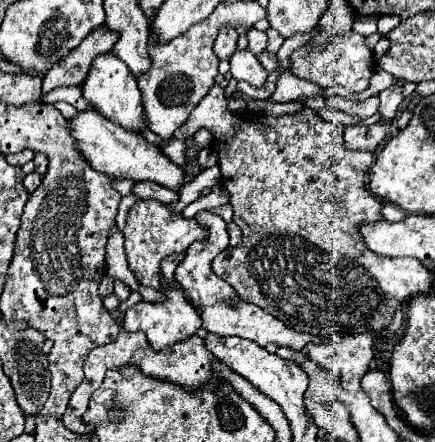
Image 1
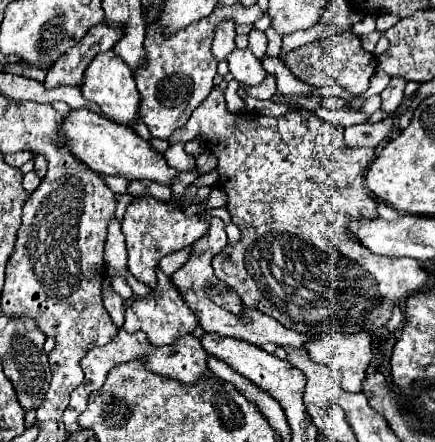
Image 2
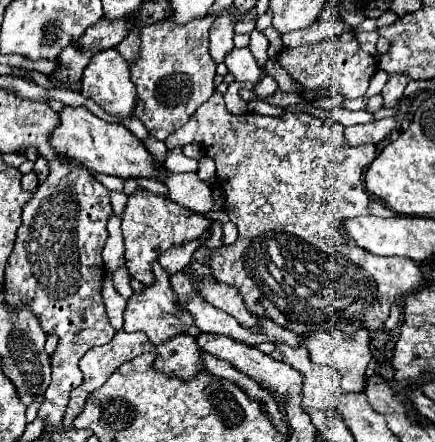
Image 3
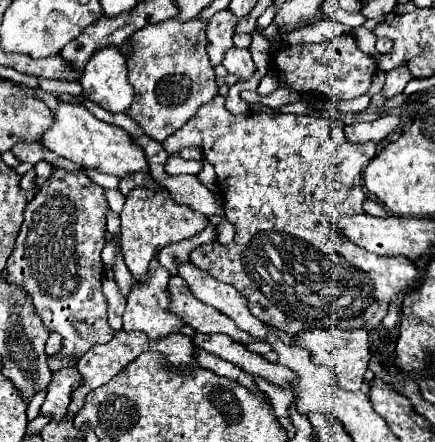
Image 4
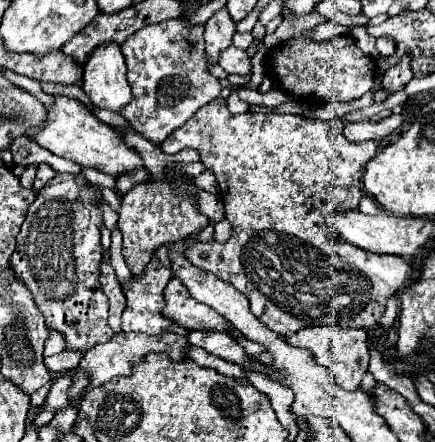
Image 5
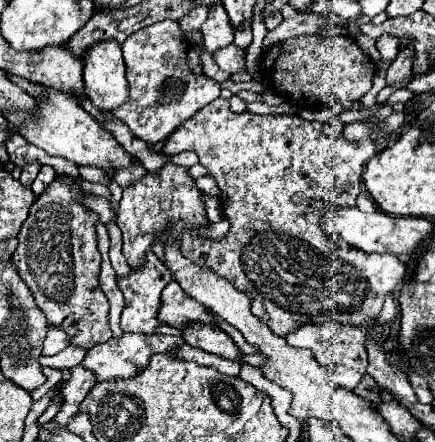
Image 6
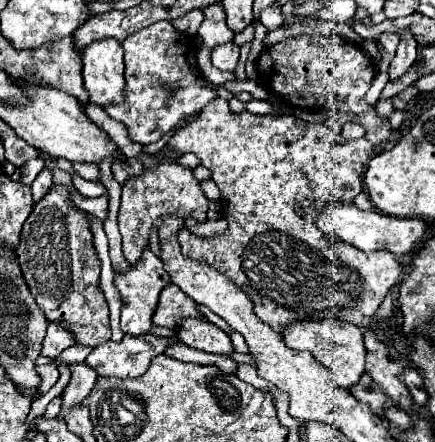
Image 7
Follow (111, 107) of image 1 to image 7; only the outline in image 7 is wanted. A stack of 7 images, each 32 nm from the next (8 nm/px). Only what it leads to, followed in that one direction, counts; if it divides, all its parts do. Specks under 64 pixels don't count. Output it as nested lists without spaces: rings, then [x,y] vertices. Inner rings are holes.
[[[116,38],[98,40],[82,48],[82,76],[90,102],[106,106],[124,98],[124,50]]]

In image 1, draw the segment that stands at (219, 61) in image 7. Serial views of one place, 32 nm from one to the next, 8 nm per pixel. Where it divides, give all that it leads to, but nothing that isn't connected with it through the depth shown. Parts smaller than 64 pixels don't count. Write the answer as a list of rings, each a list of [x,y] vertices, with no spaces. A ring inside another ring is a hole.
[[[236,50],[228,58],[228,62],[230,62],[230,72],[236,80],[244,80],[256,88],[264,86],[268,72],[260,66],[258,58],[250,50]]]

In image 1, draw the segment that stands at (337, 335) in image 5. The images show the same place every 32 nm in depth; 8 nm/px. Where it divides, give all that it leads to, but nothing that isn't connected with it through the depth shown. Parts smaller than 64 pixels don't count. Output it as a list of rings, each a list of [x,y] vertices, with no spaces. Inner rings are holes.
[[[370,332],[356,336],[334,336],[320,344],[306,344],[308,358],[326,370],[338,372],[342,388],[348,392],[360,390],[360,380],[368,372],[372,352]]]

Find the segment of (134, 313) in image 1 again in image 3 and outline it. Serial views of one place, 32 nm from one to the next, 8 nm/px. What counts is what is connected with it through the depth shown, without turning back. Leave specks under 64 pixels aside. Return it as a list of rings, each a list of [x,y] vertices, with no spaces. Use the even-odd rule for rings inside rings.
[[[152,262],[152,272],[154,272],[154,282],[150,286],[144,286],[144,290],[134,290],[134,294],[128,298],[124,310],[124,332],[142,330],[152,344],[160,344],[176,334],[184,334],[186,328],[192,326],[192,318],[180,308],[176,308],[176,296],[168,280],[170,274],[158,262]]]

